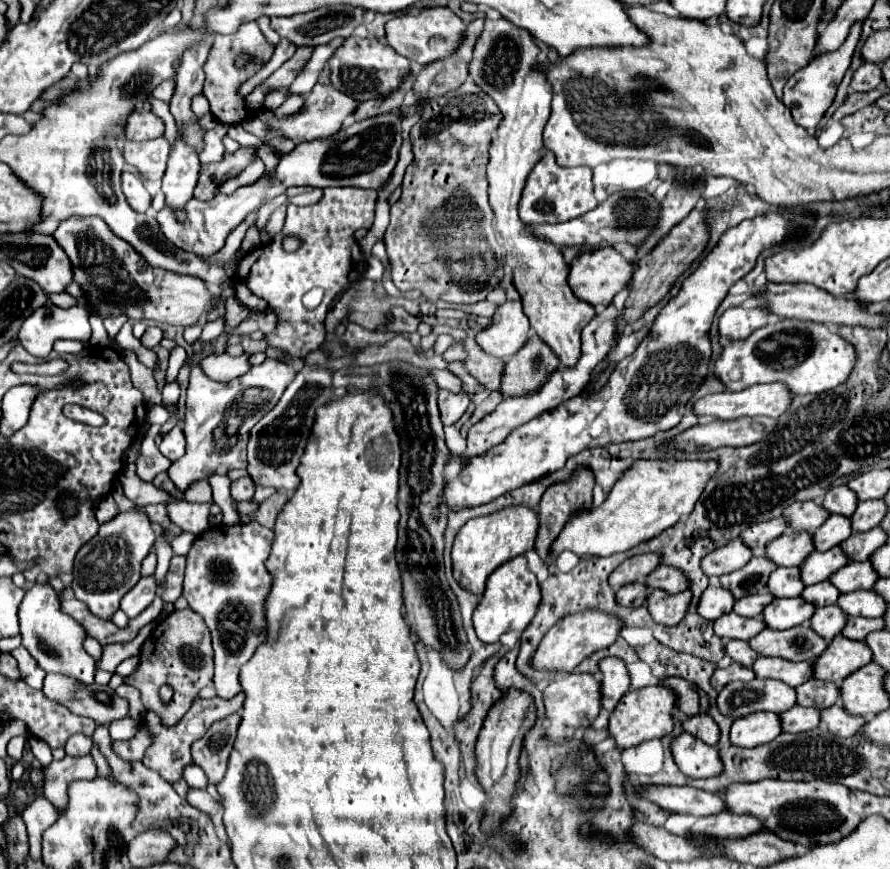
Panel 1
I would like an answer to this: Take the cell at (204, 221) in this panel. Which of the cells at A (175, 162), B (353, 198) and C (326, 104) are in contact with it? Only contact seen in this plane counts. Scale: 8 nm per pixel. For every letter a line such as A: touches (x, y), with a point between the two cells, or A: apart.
A: touches (174, 212)
B: touches (352, 186)
C: touches (322, 137)

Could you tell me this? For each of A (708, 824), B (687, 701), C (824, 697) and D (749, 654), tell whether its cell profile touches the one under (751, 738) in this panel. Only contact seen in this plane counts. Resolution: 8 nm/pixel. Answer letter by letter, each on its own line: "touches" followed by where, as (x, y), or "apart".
A: apart
B: apart
C: apart
D: apart

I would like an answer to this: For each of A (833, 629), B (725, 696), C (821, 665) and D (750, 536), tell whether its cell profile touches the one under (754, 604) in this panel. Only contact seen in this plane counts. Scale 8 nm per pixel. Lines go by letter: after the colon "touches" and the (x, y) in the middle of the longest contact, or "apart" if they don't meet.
A: apart
B: apart
C: apart
D: apart

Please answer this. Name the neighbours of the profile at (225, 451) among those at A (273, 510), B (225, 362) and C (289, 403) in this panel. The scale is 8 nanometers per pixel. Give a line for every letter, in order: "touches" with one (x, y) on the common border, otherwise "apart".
A: apart
B: touches (220, 380)
C: touches (262, 417)

